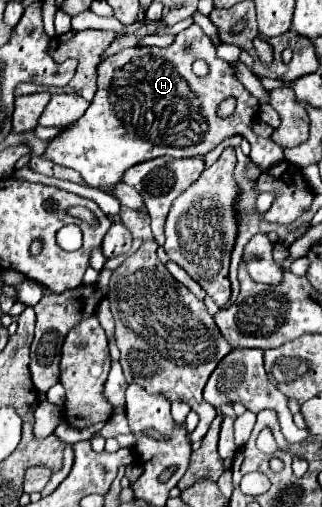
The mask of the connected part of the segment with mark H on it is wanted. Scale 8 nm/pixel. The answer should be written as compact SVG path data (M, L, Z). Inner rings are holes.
M191 24L187 30L175 36L175 42L167 48L157 46L143 46L143 48L125 48L105 60L99 62L97 68L97 92L95 100L87 108L87 112L73 124L69 124L57 138L47 142L47 148L43 152L45 160L51 160L59 166L67 166L77 170L85 182L93 188L99 186L113 186L121 180L123 172L139 162L157 158L157 156L171 156L171 158L191 158L191 156L203 156L211 152L221 140L241 134L251 144L253 162L261 166L261 170L267 170L269 166L283 160L283 148L275 144L271 138L259 138L251 132L251 122L257 118L259 100L245 90L245 86L235 78L231 66L225 60L219 60L215 56L213 40L201 30L199 24ZM203 58L211 66L211 74L207 78L199 78L193 74L191 64ZM227 98L237 98L237 108L229 118L217 118L215 108L217 104Z

